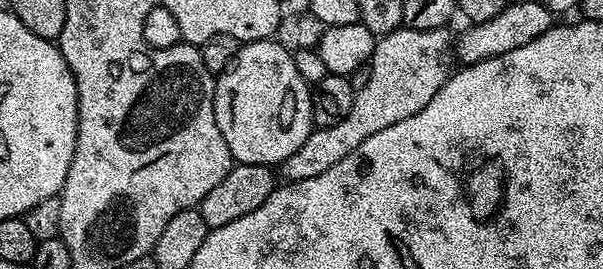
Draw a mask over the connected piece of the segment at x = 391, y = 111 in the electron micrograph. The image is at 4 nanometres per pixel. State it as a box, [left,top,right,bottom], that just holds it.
[281,27,453,181]

